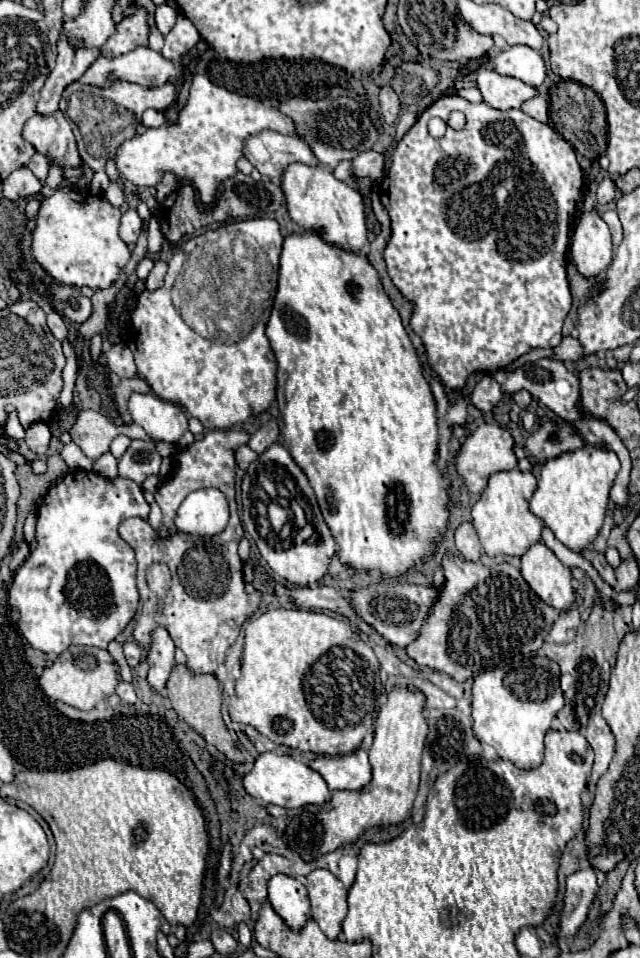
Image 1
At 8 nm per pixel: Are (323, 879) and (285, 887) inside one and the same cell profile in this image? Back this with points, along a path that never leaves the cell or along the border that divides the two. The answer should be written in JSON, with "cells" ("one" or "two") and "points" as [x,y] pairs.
{"cells":"two","points":[[303,879],[304,885],[307,887],[308,895],[310,898],[312,919]]}

